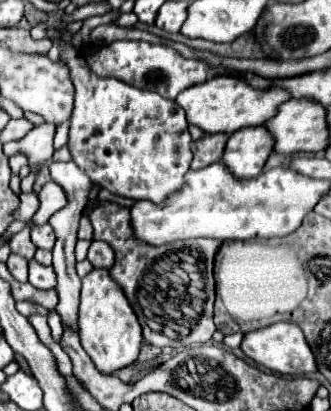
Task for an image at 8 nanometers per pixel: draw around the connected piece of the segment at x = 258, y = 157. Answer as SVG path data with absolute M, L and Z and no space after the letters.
M260 124L256 128L240 128L228 138L222 162L238 178L254 178L262 172L268 156L272 154L270 132Z

